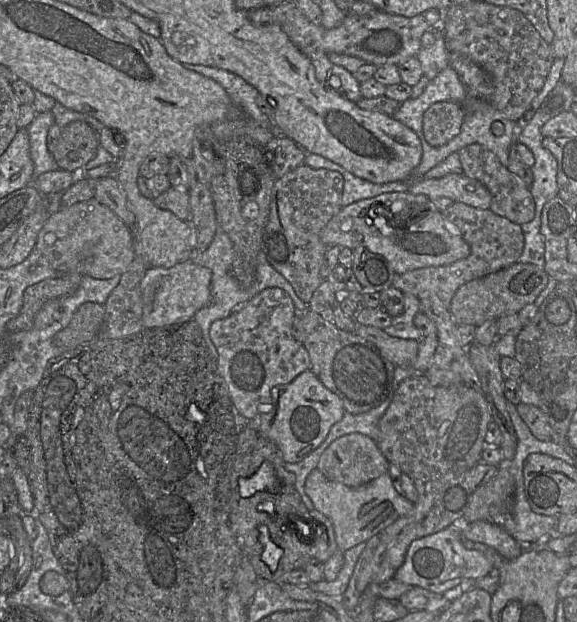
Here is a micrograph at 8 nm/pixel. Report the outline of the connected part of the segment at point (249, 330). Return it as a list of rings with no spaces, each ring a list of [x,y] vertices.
[[[270,287],[239,307],[227,318],[216,320],[211,326],[211,339],[219,354],[219,370],[228,386],[235,407],[247,420],[253,420],[261,411],[270,407],[273,387],[290,383],[302,372],[310,370],[309,353],[304,344],[298,342],[292,333],[295,316],[296,308],[289,294],[281,288]]]

